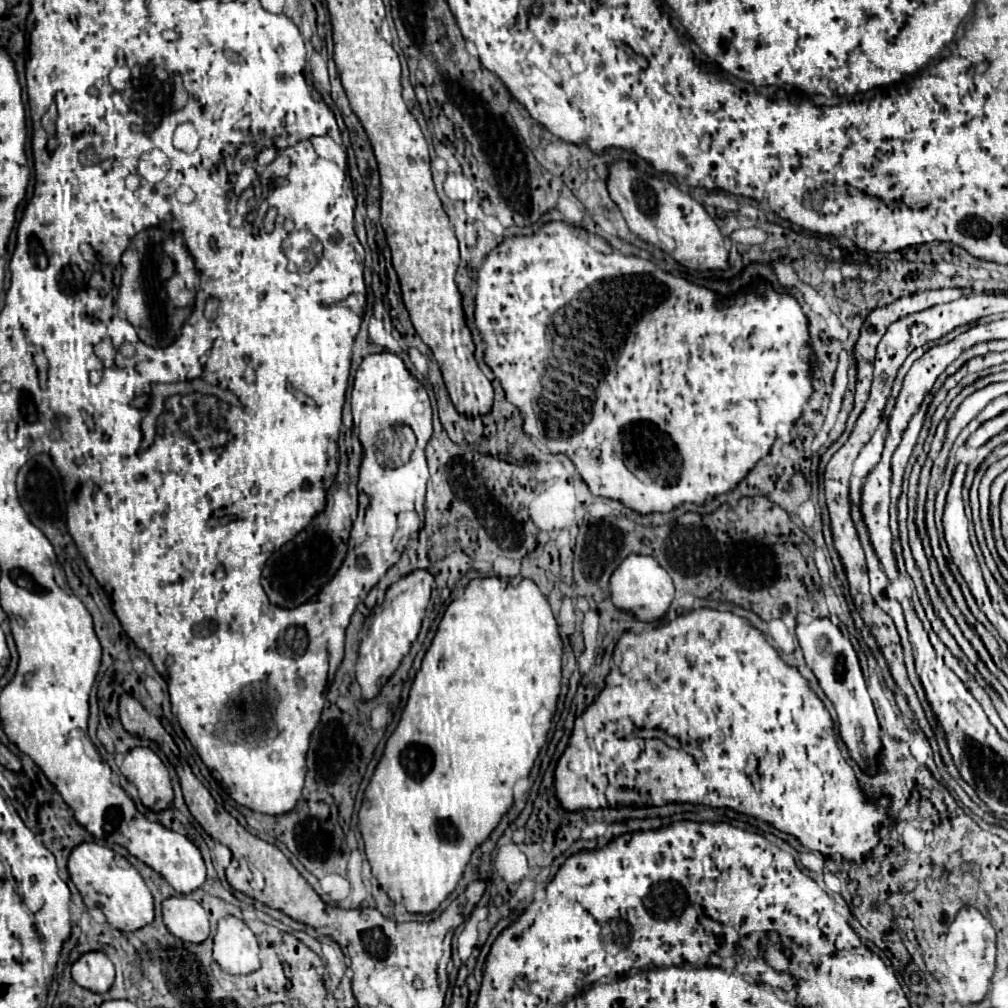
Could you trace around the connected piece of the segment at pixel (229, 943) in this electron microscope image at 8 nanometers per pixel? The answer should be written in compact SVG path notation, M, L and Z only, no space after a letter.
M234 916L220 920L214 936L214 960L228 974L244 976L256 972L260 958L254 932Z

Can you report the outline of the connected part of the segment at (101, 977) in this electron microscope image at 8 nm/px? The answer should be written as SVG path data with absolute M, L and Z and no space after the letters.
M88 952L72 966L72 978L82 988L104 994L114 982L114 964L104 952Z

